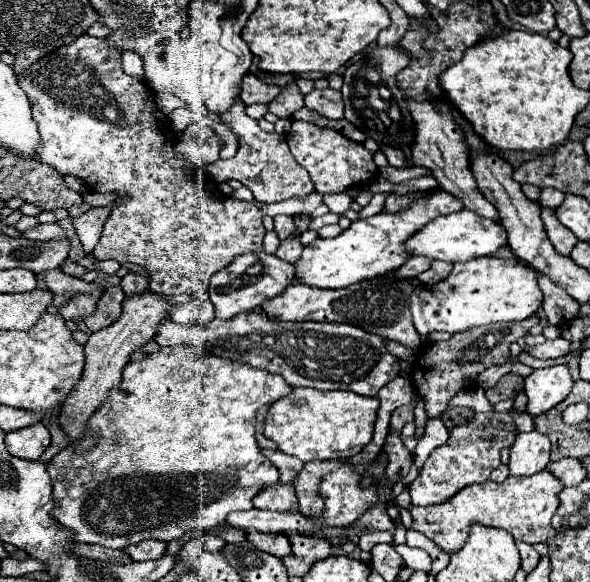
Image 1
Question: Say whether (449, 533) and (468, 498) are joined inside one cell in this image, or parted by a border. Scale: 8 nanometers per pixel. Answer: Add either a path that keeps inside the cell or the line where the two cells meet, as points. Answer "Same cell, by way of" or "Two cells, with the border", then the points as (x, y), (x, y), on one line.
Same cell, by way of (456, 517)

